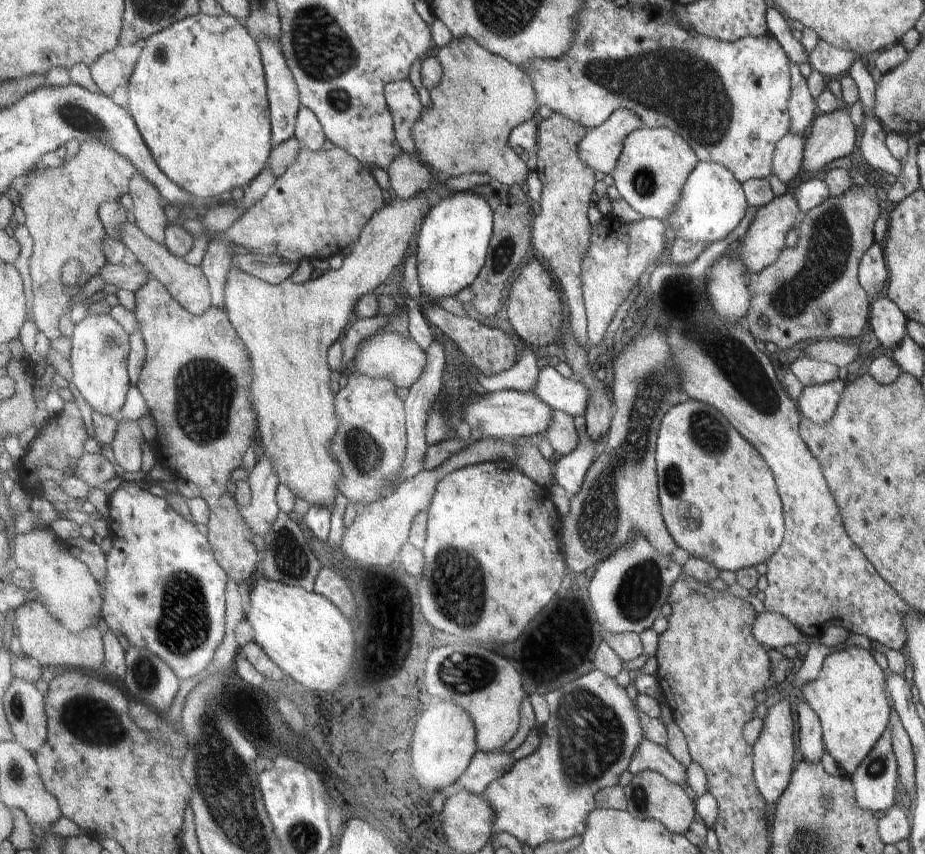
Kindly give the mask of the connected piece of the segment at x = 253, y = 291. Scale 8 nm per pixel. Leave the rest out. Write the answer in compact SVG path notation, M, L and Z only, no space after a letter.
M421 193L410 199L402 199L399 196L393 198L385 206L381 207L372 218L369 219L367 226L361 233L360 239L351 247L351 249L346 253L346 258L343 260L343 265L339 269L331 269L326 273L323 273L320 277L314 280L307 281L305 284L298 285L294 283L290 278L284 280L281 284L274 285L266 280L261 280L256 276L250 275L248 272L243 272L243 270L232 266L232 269L228 274L228 281L226 284L226 311L228 312L228 317L239 333L239 336L244 340L244 343L249 349L250 355L252 356L252 363L254 368L254 381L252 382L252 403L254 404L254 409L257 413L259 432L263 445L265 446L267 454L272 456L274 460L274 467L277 471L280 482L286 484L297 496L308 501L310 505L319 505L332 508L333 502L335 502L335 496L337 496L337 491L339 492L340 480L343 479L344 472L339 464L339 461L331 454L332 440L335 439L337 431L340 428L340 416L336 411L336 394L337 387L331 382L331 368L327 366L327 354L329 354L329 348L335 344L335 342L340 341L347 328L353 322L353 309L355 308L357 302L363 295L369 295L377 292L379 288L387 280L391 278L391 274L395 272L395 268L399 268L407 256L407 250L409 250L409 244L411 244L411 238L420 232L422 224L428 217L428 214L432 211L432 208L437 202L436 199L432 200L427 196L426 193Z

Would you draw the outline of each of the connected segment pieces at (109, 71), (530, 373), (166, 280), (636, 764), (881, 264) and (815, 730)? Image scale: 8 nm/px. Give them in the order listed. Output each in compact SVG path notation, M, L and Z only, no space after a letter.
M113 51L106 52L91 66L93 80L99 85L102 92L112 96L117 86L128 84L135 66L127 66Z
M526 349L520 354L518 363L512 369L498 376L488 377L481 371L475 374L477 382L487 393L513 389L538 396L536 388L540 379L540 370L537 366L537 356Z
M127 223L122 235L124 244L135 254L137 261L140 261L153 277L158 278L189 312L204 315L213 306L210 284L201 267L193 266L174 255L165 245L158 245L137 225Z
M643 738L636 754L632 756L628 770L633 775L643 771L655 771L678 785L688 779L688 768L683 766L665 745L654 743L648 738Z
M877 242L871 244L858 264L857 280L868 298L879 295L888 277L882 246Z
M803 700L796 703L795 714L797 714L797 726L799 726L797 736L801 756L807 762L817 762L824 752L820 722L817 715Z

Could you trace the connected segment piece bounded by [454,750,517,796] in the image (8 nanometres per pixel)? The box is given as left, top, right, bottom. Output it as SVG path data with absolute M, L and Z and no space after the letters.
M477 751L465 774L458 782L456 789L467 789L469 792L483 796L487 787L497 779L500 779L517 761L509 753L486 753Z

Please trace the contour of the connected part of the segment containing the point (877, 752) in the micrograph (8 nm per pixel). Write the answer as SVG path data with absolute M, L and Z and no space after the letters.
M887 726L873 744L867 756L861 760L857 768L847 776L853 785L854 799L860 809L867 811L891 808L896 803L901 803L895 793L897 786L896 760L892 751L890 728Z

